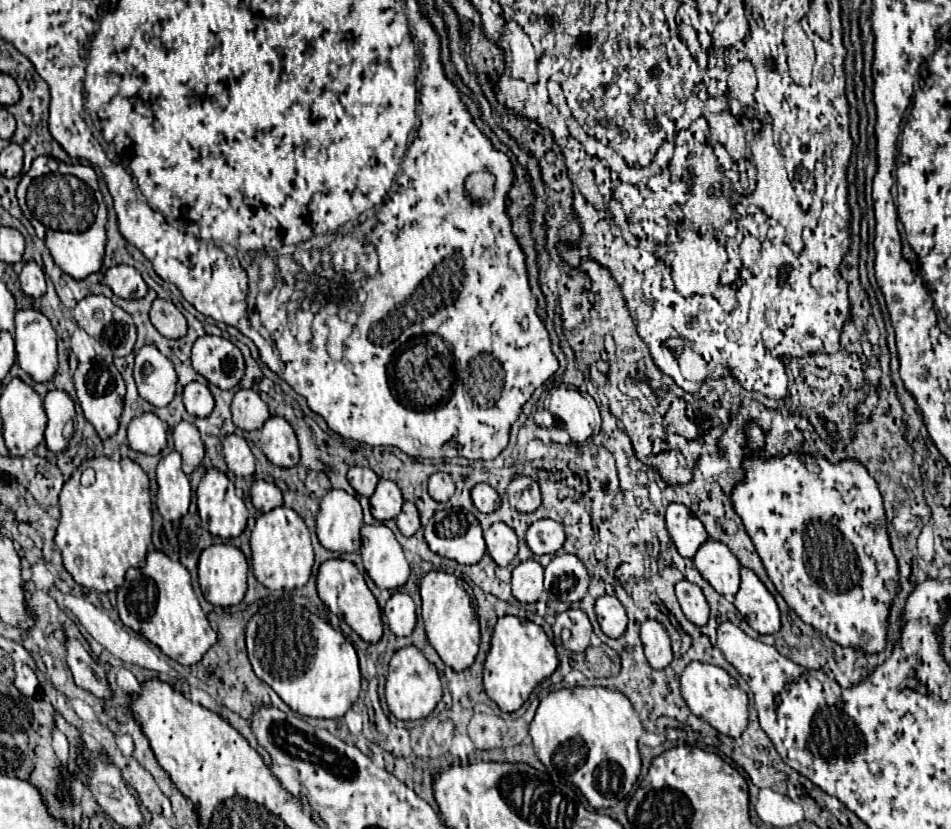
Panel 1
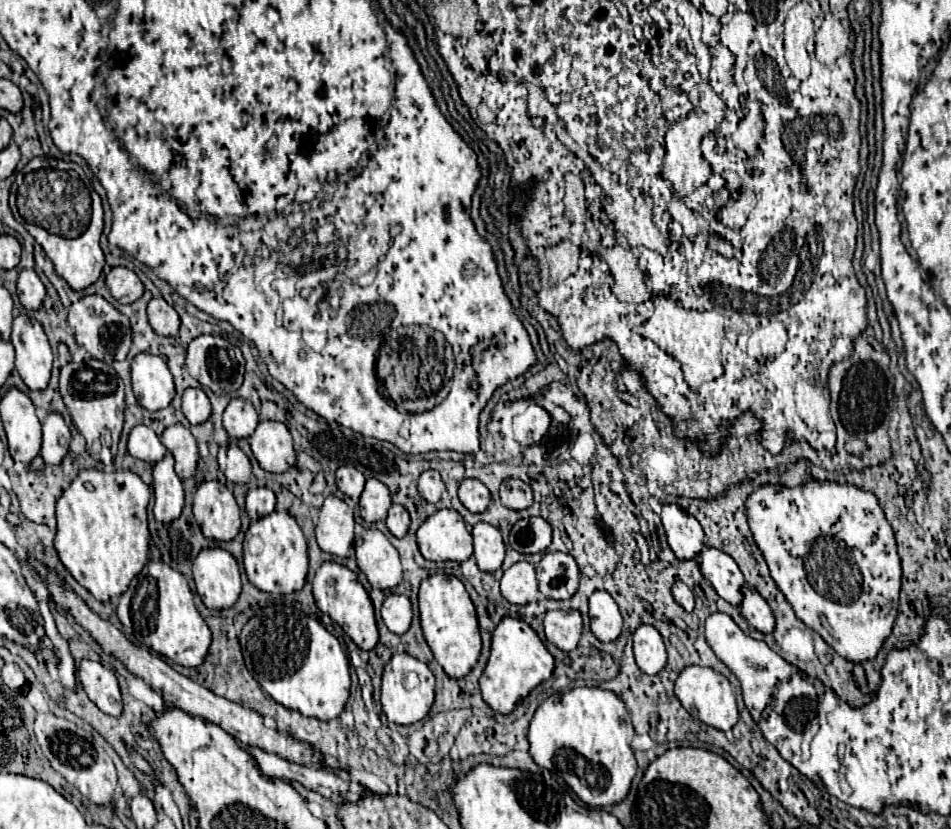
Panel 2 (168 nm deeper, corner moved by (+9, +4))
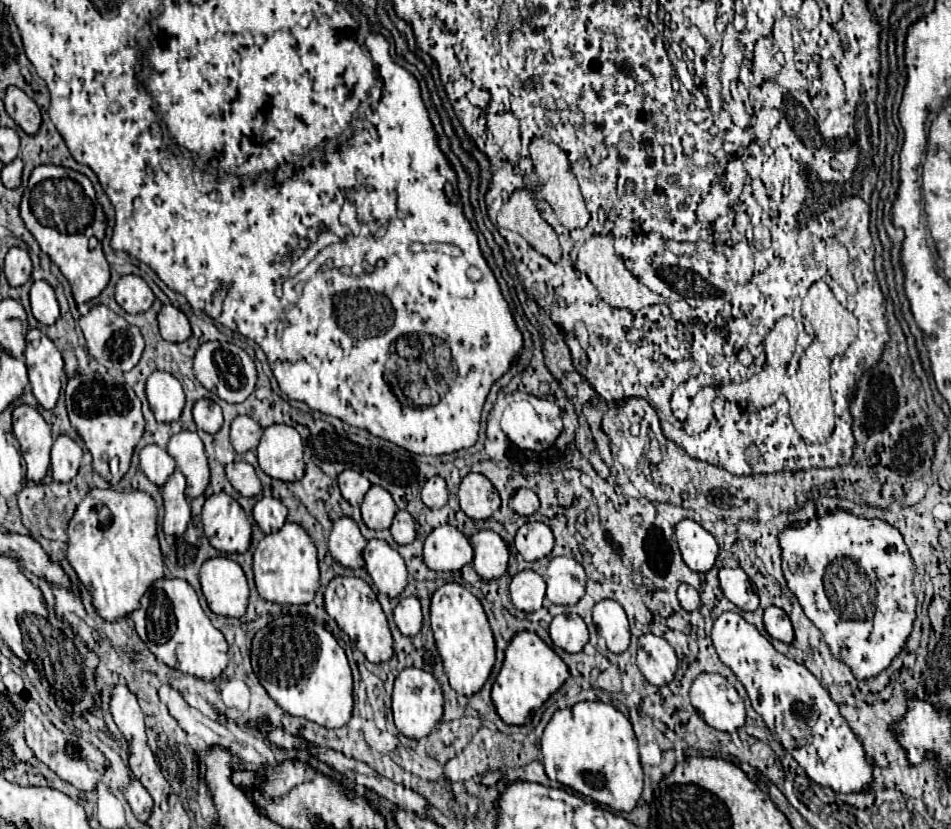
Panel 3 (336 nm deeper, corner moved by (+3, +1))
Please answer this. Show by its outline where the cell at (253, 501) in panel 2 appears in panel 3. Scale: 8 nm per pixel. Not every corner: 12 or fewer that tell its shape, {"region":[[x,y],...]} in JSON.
{"region":[[272,496],[254,506],[254,520],[264,534],[286,522],[286,506]]}

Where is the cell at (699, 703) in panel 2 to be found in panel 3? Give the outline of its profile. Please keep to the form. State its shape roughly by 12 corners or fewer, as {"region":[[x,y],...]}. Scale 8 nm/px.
{"region":[[700,674],[690,700],[720,732],[746,722],[744,700],[720,674]]}

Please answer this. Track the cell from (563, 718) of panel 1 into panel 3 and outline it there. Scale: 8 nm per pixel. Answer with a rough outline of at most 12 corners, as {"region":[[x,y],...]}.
{"region":[[600,700],[554,712],[550,780],[618,812],[642,796],[632,724]]}

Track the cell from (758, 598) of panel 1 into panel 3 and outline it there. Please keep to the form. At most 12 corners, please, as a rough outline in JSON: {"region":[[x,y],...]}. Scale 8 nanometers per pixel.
{"region":[[776,606],[764,608],[764,628],[772,638],[792,642],[790,618]]}

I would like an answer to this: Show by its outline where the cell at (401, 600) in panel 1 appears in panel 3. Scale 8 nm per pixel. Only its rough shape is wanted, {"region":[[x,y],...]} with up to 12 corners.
{"region":[[402,598],[394,622],[404,636],[422,628],[418,598]]}

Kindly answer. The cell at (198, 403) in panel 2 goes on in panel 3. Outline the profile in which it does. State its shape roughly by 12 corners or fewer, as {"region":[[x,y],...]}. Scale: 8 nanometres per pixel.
{"region":[[202,398],[192,408],[196,426],[214,434],[222,426],[222,410]]}

